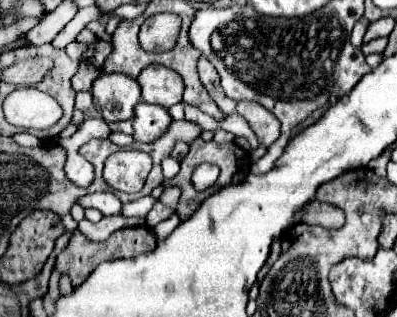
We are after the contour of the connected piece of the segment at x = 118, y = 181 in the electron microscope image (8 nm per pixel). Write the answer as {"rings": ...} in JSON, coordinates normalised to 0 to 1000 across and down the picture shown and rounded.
{"rings":[[[300,473],[264,505],[259,568],[300,606],[340,612],[360,593],[380,536],[380,492],[345,473]]]}

